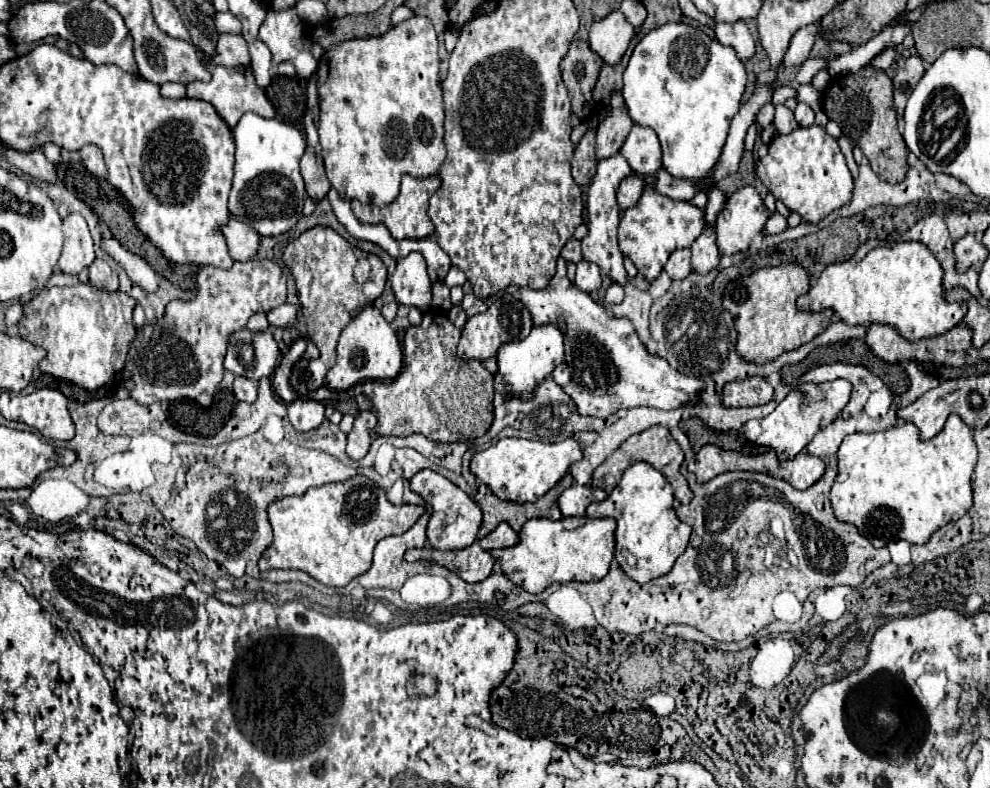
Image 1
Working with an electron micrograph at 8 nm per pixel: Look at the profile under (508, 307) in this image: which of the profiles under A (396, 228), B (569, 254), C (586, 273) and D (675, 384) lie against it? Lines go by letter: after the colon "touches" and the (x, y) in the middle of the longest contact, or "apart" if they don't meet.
A: apart
B: apart
C: apart
D: touches (529, 312)

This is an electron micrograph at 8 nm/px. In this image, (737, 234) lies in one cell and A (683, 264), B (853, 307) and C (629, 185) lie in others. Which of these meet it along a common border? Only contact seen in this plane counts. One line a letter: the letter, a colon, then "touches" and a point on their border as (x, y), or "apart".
A: apart
B: apart
C: apart

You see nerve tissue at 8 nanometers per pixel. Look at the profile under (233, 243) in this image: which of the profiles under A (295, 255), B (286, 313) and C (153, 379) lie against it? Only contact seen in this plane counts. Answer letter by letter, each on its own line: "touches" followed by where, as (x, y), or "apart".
A: apart
B: apart
C: touches (245, 261)

